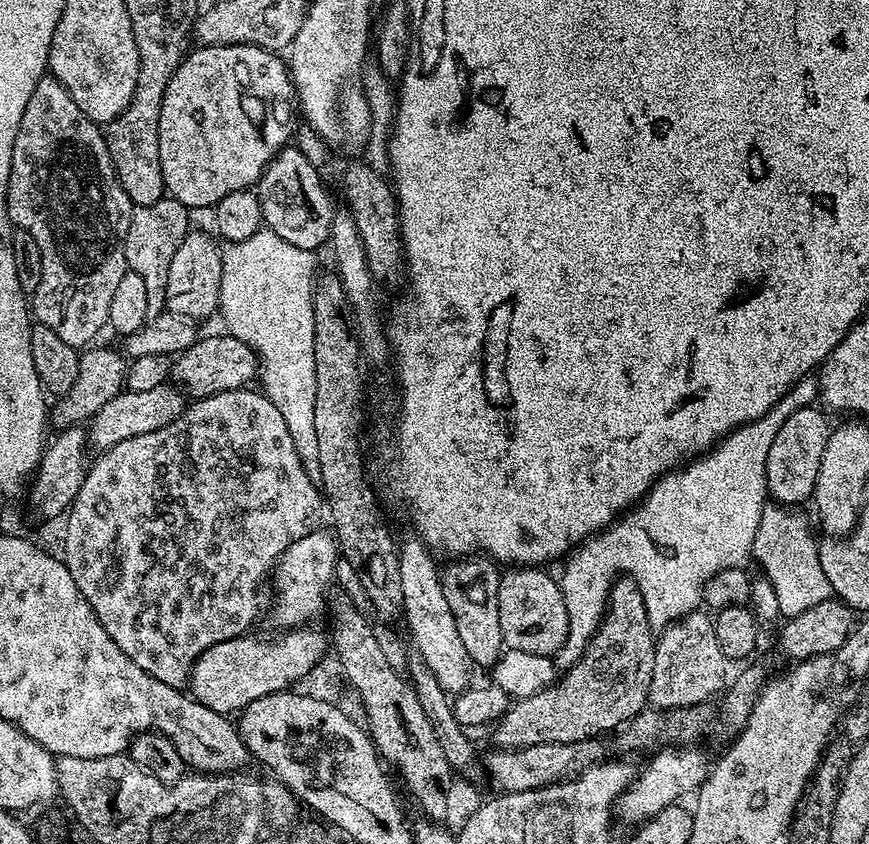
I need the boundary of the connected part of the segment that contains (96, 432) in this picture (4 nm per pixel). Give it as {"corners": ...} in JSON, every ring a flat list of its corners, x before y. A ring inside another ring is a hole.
{"corners":[[169,382,162,386,153,386,150,390,138,390,119,392,98,414,87,421,86,431,89,445,97,453,110,450,118,446,118,442,126,442,126,438,138,438,138,434,150,434,154,430,162,430,162,426,170,426,186,407,186,396,175,383]]}

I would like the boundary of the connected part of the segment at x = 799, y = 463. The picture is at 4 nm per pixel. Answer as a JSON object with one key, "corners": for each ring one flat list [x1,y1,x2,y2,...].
{"corners":[[819,407,803,408,790,414,778,430,778,438,770,445,770,454,766,454,766,482,769,497,783,506,800,506,803,500,813,499,815,479,822,463,822,452,826,449,830,433,828,420,819,412]]}

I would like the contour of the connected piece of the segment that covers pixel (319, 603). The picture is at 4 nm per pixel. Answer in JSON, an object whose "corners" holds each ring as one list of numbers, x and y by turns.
{"corners":[[317,530,306,534,306,538,298,538,294,546,290,546,281,554,274,569,274,599,270,605,270,617,276,630,291,630,307,625,320,612,320,607,325,607,324,591,328,588,328,583,332,580,332,575,336,572,336,560,338,564,338,545,336,537,331,531]]}

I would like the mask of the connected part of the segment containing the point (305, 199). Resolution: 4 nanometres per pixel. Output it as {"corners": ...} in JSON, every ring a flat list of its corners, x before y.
{"corners":[[285,146,264,167,264,172,254,185,256,197,262,206,263,227,274,230,274,234,278,234,278,238,286,238,286,242,291,242,294,246,302,246,304,250,311,252,320,250,323,244,325,247,332,234,334,207,332,208,332,200,328,197,323,182,320,181,320,171,321,169,317,165,308,161,306,154,300,152,299,147]]}

